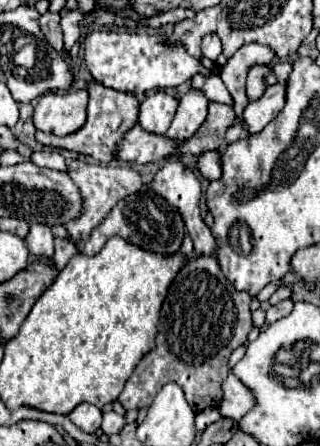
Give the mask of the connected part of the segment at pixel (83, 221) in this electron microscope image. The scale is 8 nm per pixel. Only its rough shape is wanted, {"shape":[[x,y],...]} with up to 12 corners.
{"shape":[[69,161],[85,207],[67,223],[71,239],[91,233],[113,205],[141,189],[121,165]]}

